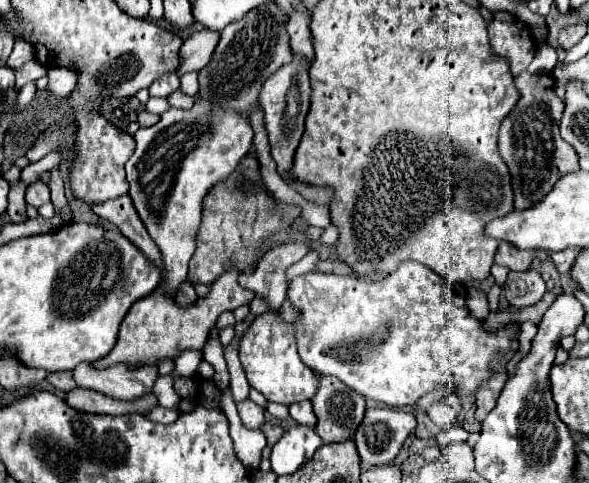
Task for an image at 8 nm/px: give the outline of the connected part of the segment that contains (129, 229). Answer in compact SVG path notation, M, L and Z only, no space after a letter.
M122 194L120 198L110 200L110 202L94 204L92 210L100 218L106 218L112 224L116 224L120 232L126 238L130 238L130 242L134 242L136 248L144 250L144 254L148 254L148 258L162 268L162 254L158 246L152 242L150 234L144 230L144 224L140 222L140 216L136 214L136 208L132 206L132 198L128 198L128 194Z

